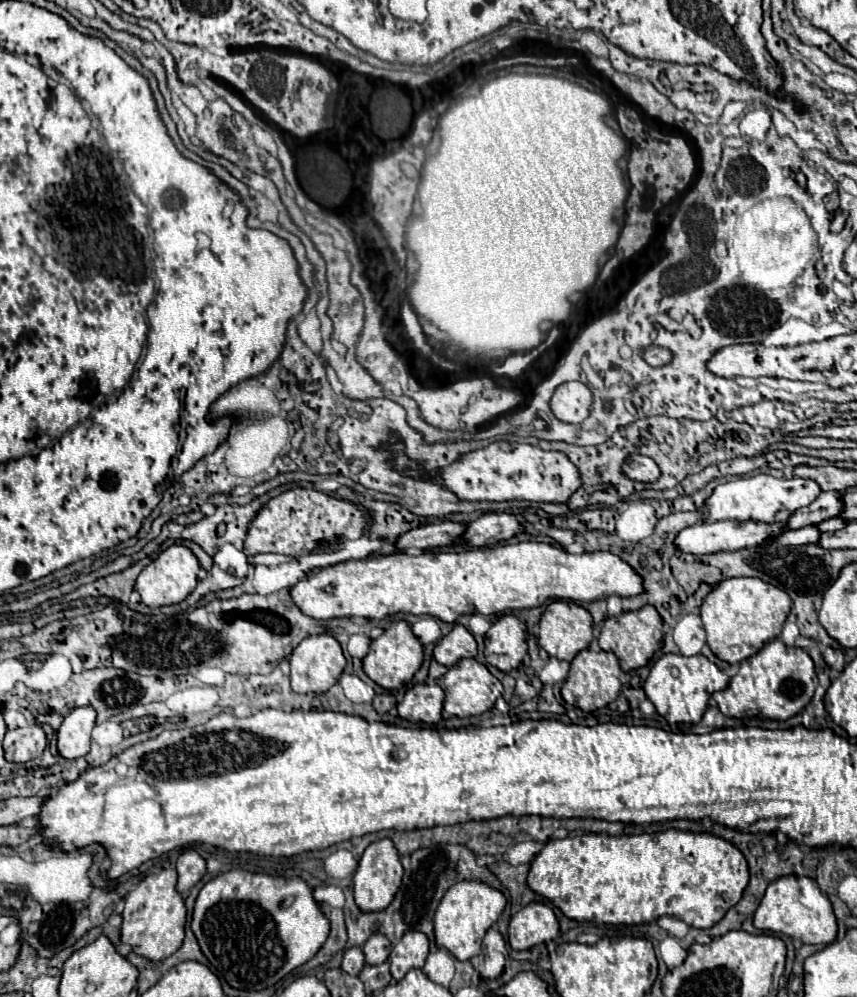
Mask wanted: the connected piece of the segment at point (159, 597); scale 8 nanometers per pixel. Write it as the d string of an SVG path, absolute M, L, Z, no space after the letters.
M174 543L168 549L164 549L148 567L142 569L142 573L136 579L136 591L140 593L142 603L148 607L180 603L194 591L198 583L198 569L200 569L200 563L196 555L186 545Z

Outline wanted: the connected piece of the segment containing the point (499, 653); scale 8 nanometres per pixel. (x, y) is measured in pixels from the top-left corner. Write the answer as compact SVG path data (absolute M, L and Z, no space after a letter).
M500 615L484 635L486 661L500 671L518 667L527 652L526 625L514 615Z

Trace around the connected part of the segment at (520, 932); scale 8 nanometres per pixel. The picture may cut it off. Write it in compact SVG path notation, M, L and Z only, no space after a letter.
M530 903L520 909L508 927L508 943L516 951L530 949L538 943L548 943L560 933L553 909L544 903Z

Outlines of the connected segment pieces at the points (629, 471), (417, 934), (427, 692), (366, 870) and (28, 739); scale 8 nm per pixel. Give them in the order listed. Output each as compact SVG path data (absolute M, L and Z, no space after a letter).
M630 455L624 463L622 463L622 473L632 479L632 481L642 481L642 483L652 483L660 477L660 469L658 465L646 457L646 455Z
M406 931L404 937L398 941L398 949L394 945L388 959L392 977L398 981L410 969L422 969L428 957L428 945L428 937L422 931Z
M426 681L410 687L398 703L398 715L410 723L438 723L442 719L444 691L440 685Z
M380 839L380 841L370 843L366 847L360 863L358 863L356 873L354 873L356 905L362 911L382 911L382 909L386 909L390 905L390 901L394 899L394 893L398 891L400 883L402 883L402 875L404 875L404 869L402 869L400 855L398 855L394 843L390 839Z
M26 725L20 729L12 729L4 737L4 751L8 761L30 761L42 755L48 739L42 725Z

